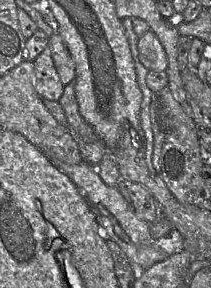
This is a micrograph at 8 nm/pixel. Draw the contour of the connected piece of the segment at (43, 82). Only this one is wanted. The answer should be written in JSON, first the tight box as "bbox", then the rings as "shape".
{"bbox":[33,45,65,101],"shape":[[[49,45],[36,57],[33,63],[33,82],[36,93],[43,100],[59,101],[65,86],[55,68]]]}

